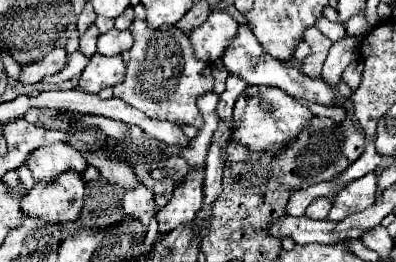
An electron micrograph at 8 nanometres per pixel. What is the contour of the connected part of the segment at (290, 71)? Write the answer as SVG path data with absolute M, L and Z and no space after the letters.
M239 26L239 32L233 40L233 44L227 48L225 56L221 58L223 64L227 66L227 70L235 76L239 76L241 80L245 80L247 84L263 84L263 86L277 86L281 90L285 90L289 96L297 96L301 100L307 102L315 102L315 104L323 104L323 106L335 106L337 104L337 96L333 92L333 88L329 88L329 84L325 84L319 78L309 78L305 76L301 70L297 70L291 62L281 62L281 60L271 60L269 54L263 52L259 40L255 38L255 34L247 28L247 26Z

